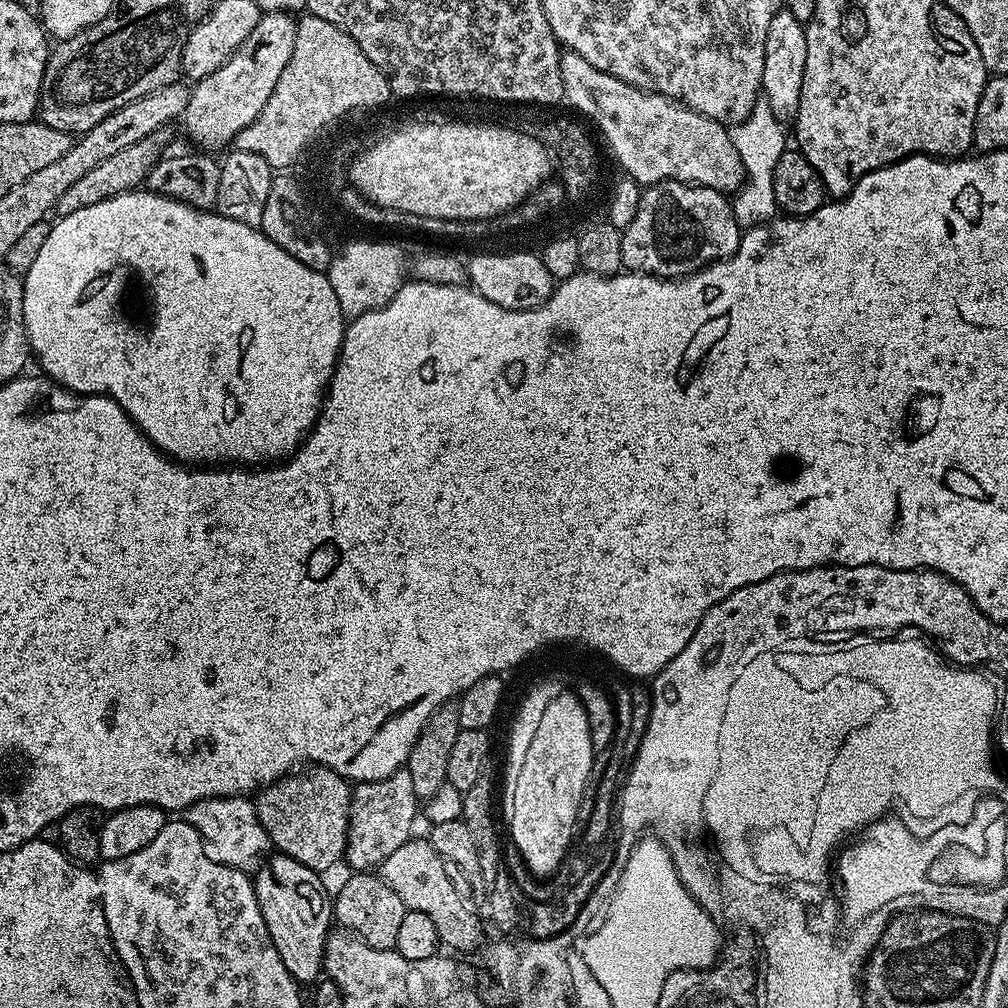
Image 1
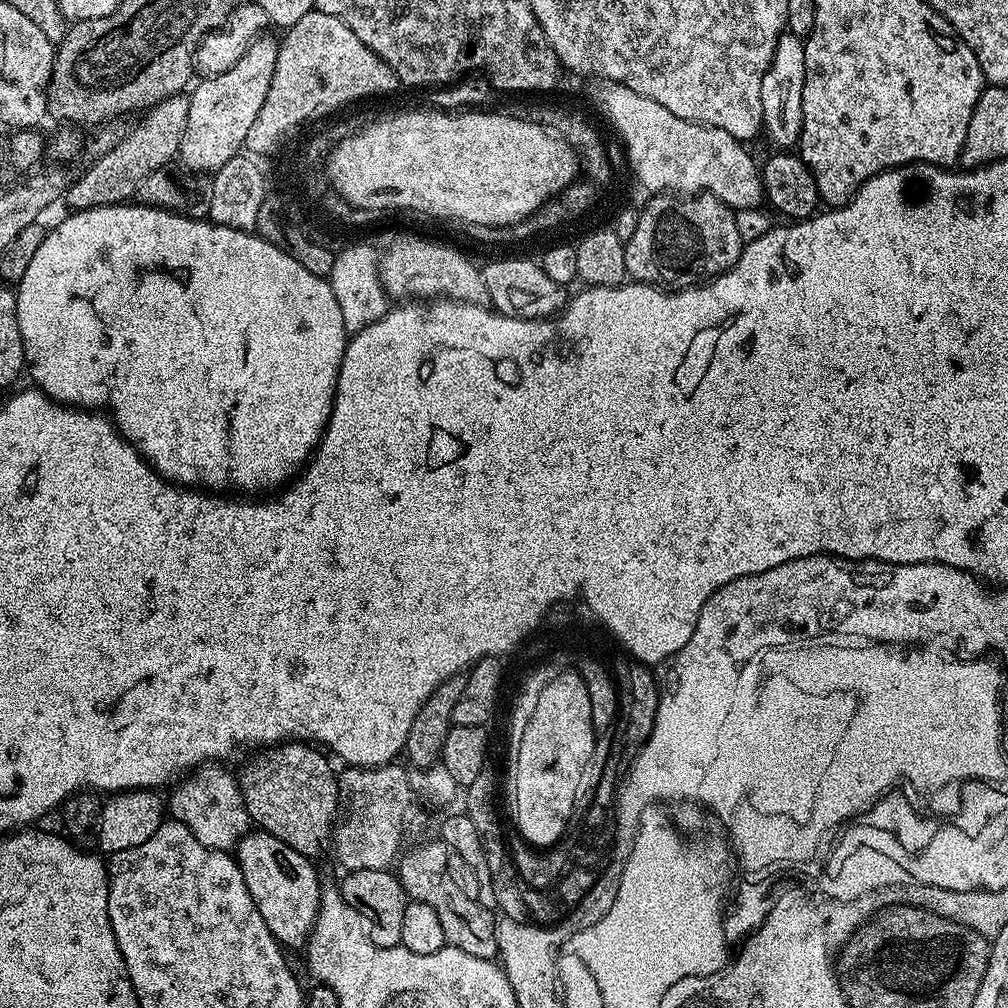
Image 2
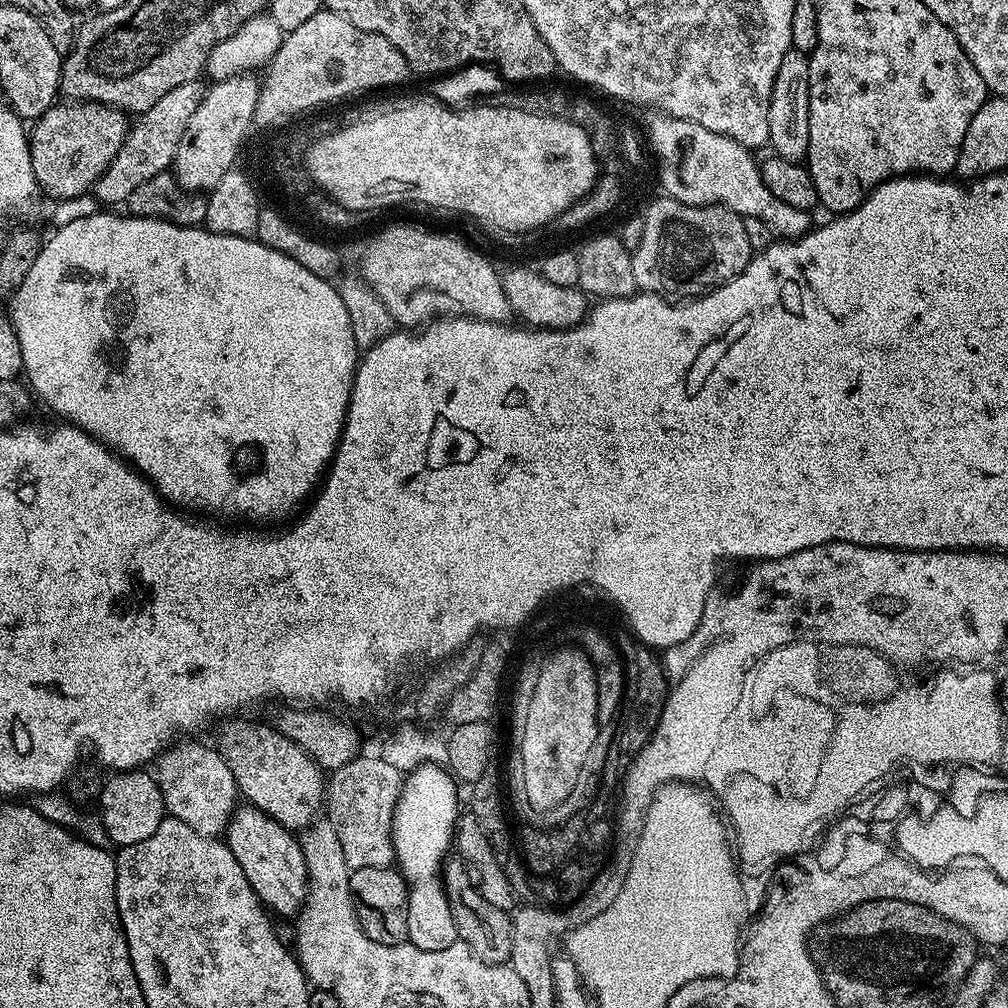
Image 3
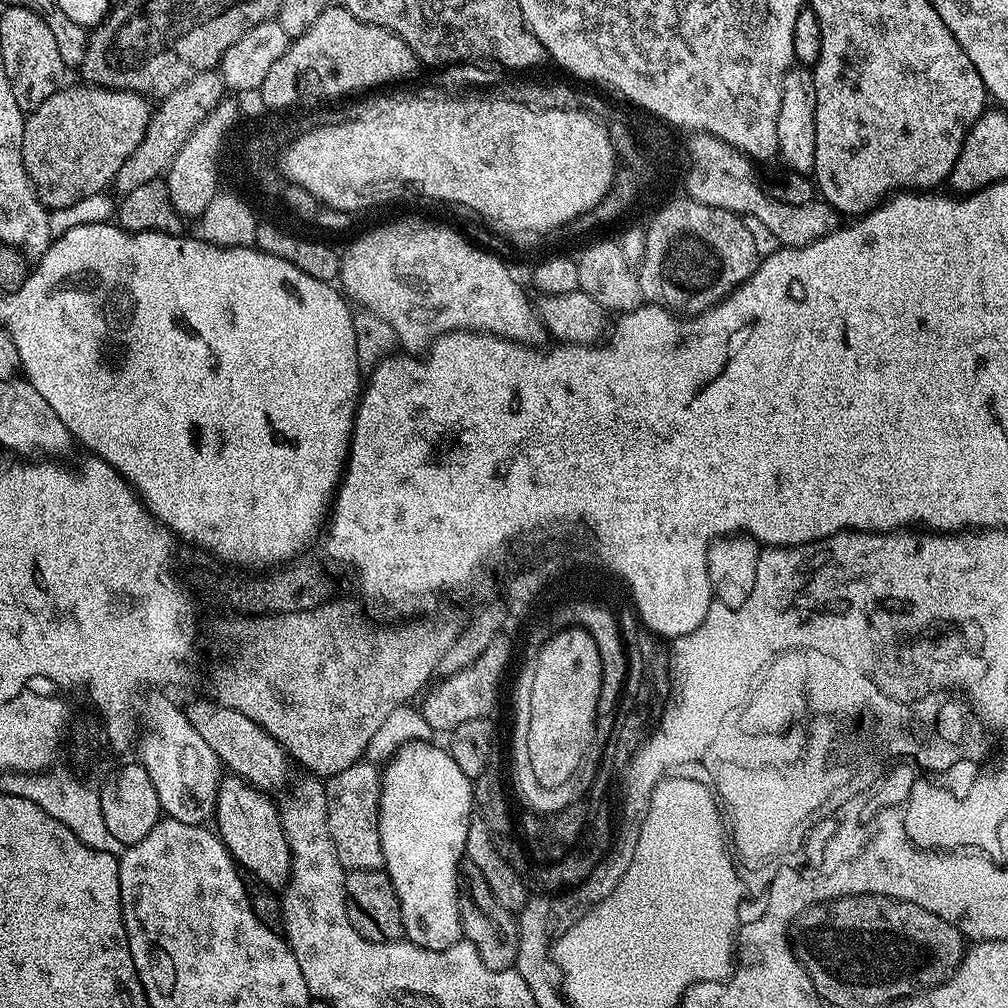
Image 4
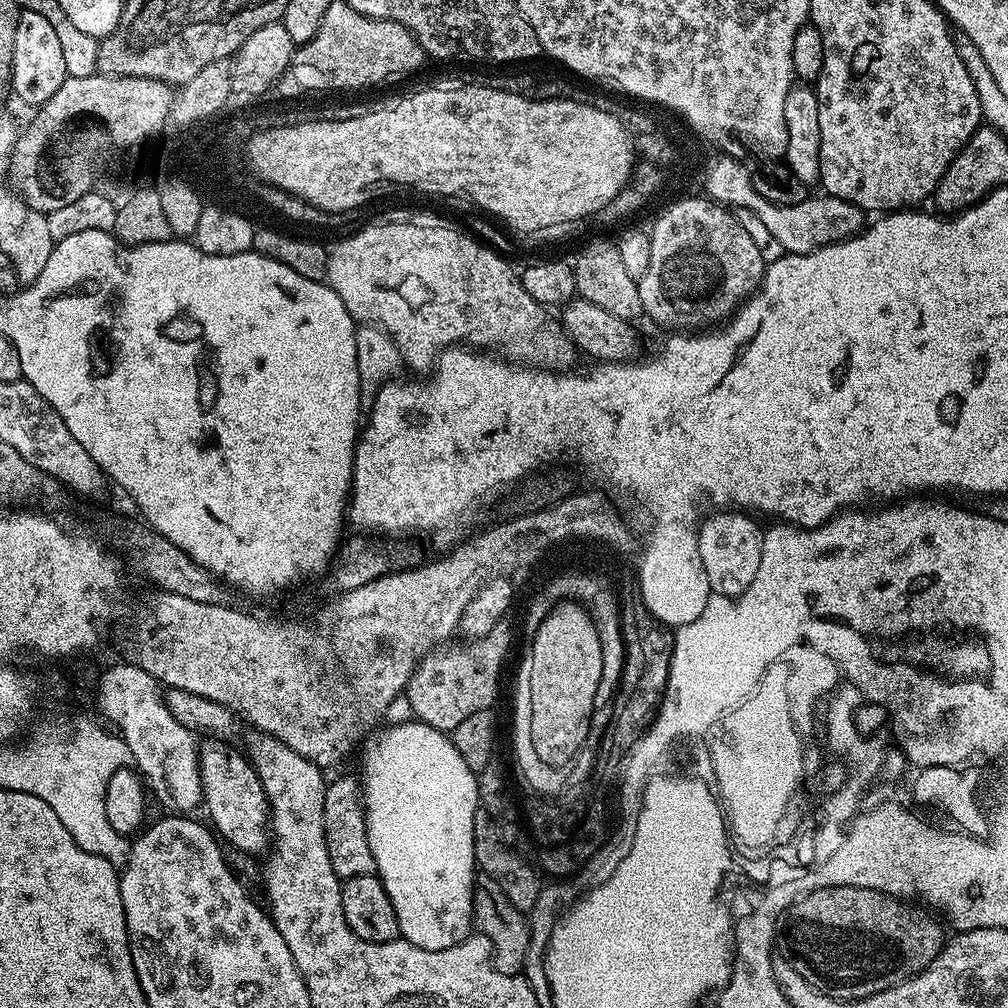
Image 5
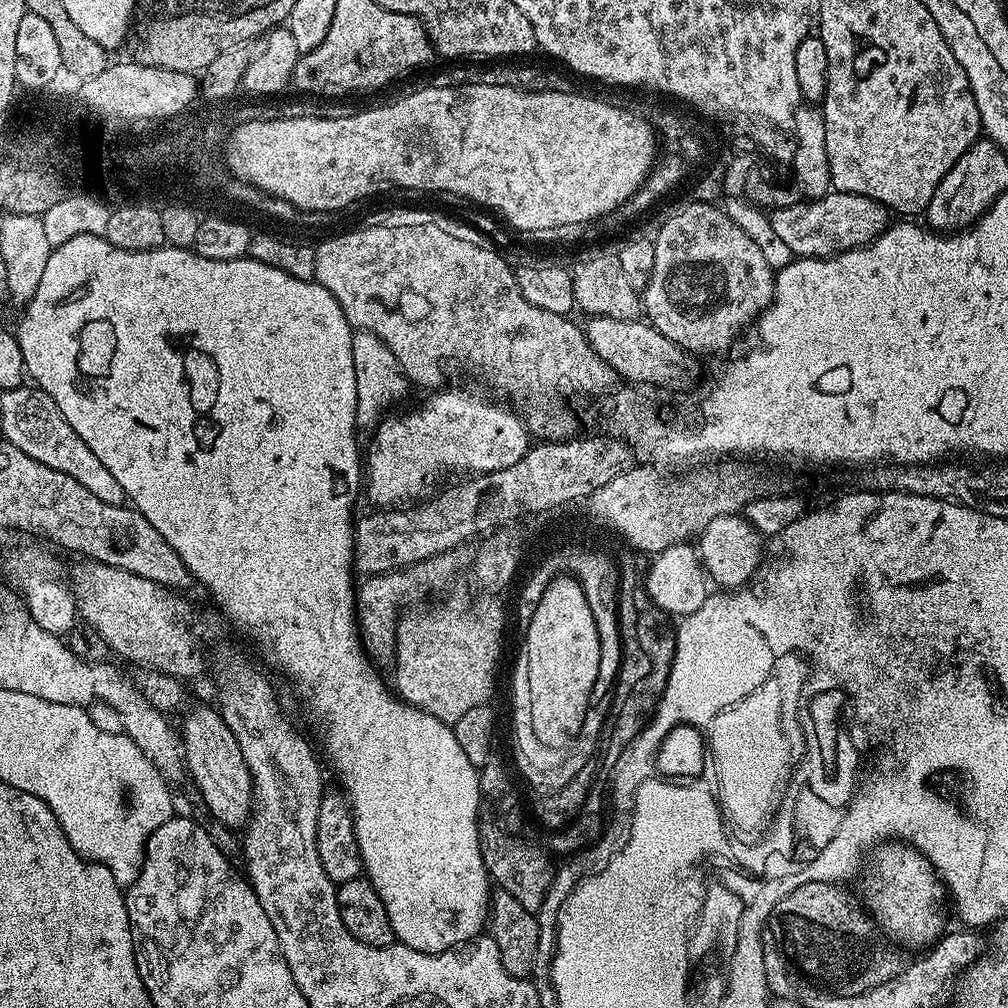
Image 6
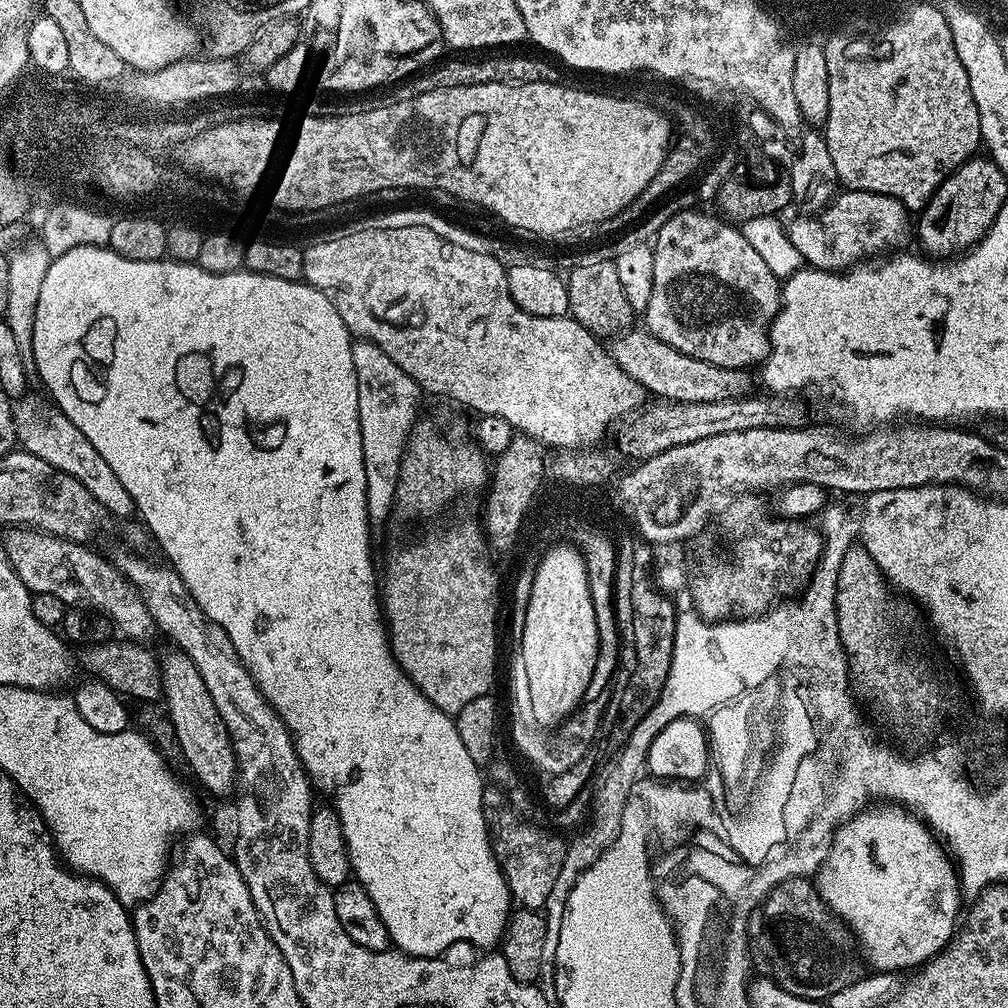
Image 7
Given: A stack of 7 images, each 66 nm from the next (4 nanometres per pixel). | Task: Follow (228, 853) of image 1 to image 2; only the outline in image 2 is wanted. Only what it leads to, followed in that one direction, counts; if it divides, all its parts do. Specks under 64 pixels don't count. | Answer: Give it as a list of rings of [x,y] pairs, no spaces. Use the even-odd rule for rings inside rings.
[[[201,766],[187,778],[181,779],[172,790],[172,797],[167,797],[166,800],[167,815],[171,819],[177,820],[182,826],[186,826],[186,830],[190,830],[190,834],[194,834],[194,838],[198,838],[198,842],[202,842],[202,846],[212,848],[216,852],[228,852],[235,849],[243,836],[248,835],[250,821],[246,810],[246,802],[240,793],[237,777],[235,775],[231,776],[224,769],[224,766]]]

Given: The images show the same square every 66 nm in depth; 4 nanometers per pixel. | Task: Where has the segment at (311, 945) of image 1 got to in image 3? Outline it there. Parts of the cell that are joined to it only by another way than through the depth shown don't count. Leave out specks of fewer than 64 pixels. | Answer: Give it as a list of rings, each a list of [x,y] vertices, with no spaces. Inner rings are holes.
[[[240,806],[228,823],[226,843],[230,854],[238,858],[238,866],[242,866],[246,882],[250,882],[254,894],[265,909],[272,914],[277,912],[280,916],[295,917],[308,893],[306,858],[300,849],[299,839],[274,822],[274,818],[262,814],[262,810]]]

